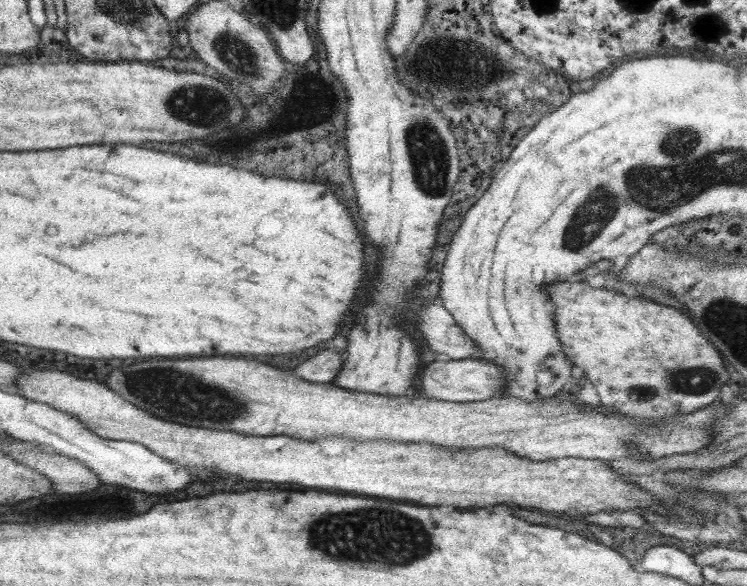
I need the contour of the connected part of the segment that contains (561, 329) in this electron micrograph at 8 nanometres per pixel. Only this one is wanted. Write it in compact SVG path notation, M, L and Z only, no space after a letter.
M584 279L555 282L544 290L552 296L550 300L556 306L556 332L564 344L564 352L568 354L569 361L578 366L574 368L575 372L590 378L601 404L627 416L656 419L677 412L689 413L719 400L720 388L728 382L730 373L726 372L716 348L698 332L692 320L678 310L650 300L642 302L638 298L628 298L605 286L595 288Z

